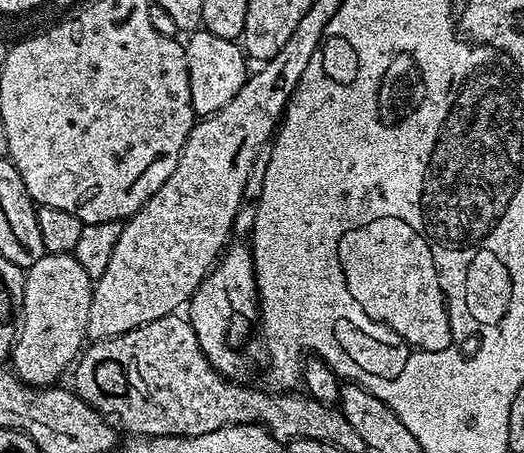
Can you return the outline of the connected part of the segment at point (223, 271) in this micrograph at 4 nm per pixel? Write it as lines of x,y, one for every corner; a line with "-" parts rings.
236,243
229,244
224,252
220,254
219,261
212,266
211,273
205,277
204,282
200,284
192,293
192,300
186,306
186,316
188,321
194,327
194,335
198,335
198,343
210,359
214,366
223,377
229,379
240,379
247,367
248,361
244,358
244,353
240,348
244,345
244,340
248,337
248,332
253,332
254,326
258,321
258,298
256,296
256,272
252,262
252,250
247,244

